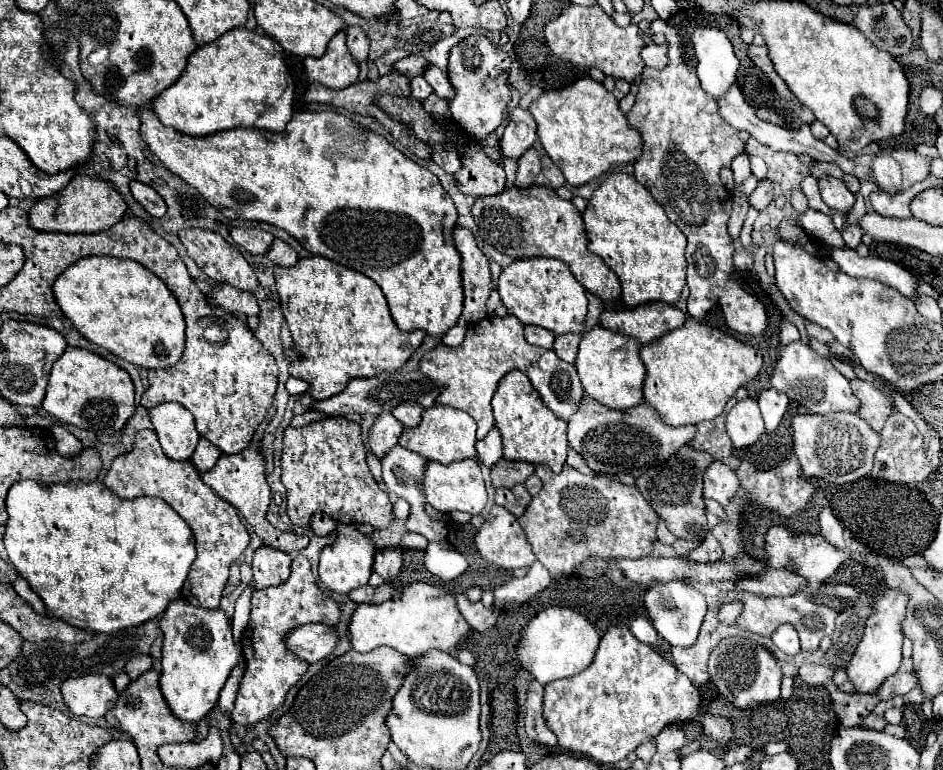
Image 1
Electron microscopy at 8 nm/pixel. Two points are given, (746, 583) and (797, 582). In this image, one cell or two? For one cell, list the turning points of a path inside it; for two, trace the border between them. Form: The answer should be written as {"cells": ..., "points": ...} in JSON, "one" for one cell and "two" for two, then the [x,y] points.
{"cells":"one","points":[[766,583]]}

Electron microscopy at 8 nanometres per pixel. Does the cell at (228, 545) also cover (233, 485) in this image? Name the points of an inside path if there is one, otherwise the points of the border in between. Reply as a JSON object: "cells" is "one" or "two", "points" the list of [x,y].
{"cells":"two","points":[[200,473],[203,482],[211,490],[214,490],[217,496],[226,500],[238,510],[238,513],[251,532]]}

